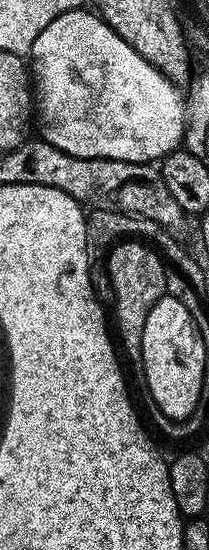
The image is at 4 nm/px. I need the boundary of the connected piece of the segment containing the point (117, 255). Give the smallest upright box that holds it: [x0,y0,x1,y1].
[108,238,167,358]

